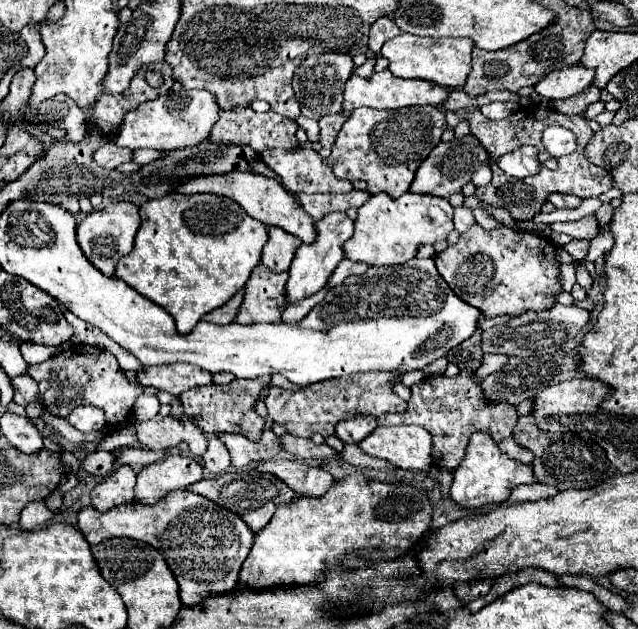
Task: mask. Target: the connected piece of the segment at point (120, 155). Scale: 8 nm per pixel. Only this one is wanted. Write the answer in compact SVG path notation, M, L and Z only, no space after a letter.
M107 142L105 146L95 150L93 160L95 160L95 164L99 164L103 168L117 168L123 162L131 162L131 150L119 148L113 142Z

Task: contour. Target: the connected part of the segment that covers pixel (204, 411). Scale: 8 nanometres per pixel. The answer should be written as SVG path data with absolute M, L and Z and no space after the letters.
M263 375L254 379L236 378L227 386L201 386L201 388L191 388L189 392L183 392L181 404L187 416L197 416L197 424L209 432L209 434L219 434L219 432L241 432L249 440L259 440L263 432L265 420L259 418L253 412L253 404L263 388L267 388L271 381L270 375Z

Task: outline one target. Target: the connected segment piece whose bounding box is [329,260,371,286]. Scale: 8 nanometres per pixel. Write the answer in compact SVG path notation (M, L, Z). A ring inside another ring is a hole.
M343 260L343 262L339 262L339 266L335 268L335 274L329 278L329 286L337 286L337 284L341 284L347 276L351 276L351 274L363 274L363 272L367 272L371 266L369 264L357 264L357 262L353 262L353 260Z

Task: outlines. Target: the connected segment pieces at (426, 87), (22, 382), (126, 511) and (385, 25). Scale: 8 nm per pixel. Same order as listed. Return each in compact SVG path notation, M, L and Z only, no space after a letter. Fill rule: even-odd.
M383 70L383 72L375 72L371 78L351 76L345 84L343 108L351 112L359 106L369 106L377 110L393 110L403 106L443 106L447 96L449 96L449 90L441 88L439 84L429 84L427 80L401 80L401 78L395 78L389 70Z
M17 376L11 380L13 382L13 388L15 388L15 402L21 404L21 406L27 406L31 402L37 400L37 382L31 378L31 376Z
M173 490L153 506L129 502L111 508L109 512L97 512L93 506L87 506L77 518L77 526L89 544L99 544L105 538L127 536L157 548L179 582L179 594L185 606L197 606L211 594L233 590L255 536L237 514L189 490Z
M383 16L383 18L379 18L379 20L371 26L371 34L369 34L369 48L371 48L375 54L379 54L381 46L383 46L387 40L395 38L397 34L399 34L399 28L397 28L397 24L393 22L393 18Z

